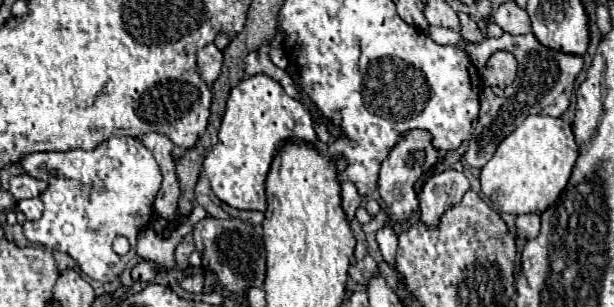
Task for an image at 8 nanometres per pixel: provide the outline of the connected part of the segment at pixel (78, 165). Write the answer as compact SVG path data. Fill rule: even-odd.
M111 136L109 140L101 142L93 150L67 150L67 152L35 152L21 160L23 170L33 176L49 182L49 190L41 192L41 200L45 204L45 212L35 222L25 222L23 232L29 242L43 244L45 248L59 250L69 254L75 260L75 266L81 274L97 280L97 282L113 282L119 278L119 274L125 270L127 262L135 256L135 244L137 236L151 224L153 220L153 202L157 196L157 190L161 188L161 168L153 156L151 150L147 150L137 138L131 136ZM117 236L125 236L131 244L129 254L117 256L113 252L113 240Z

